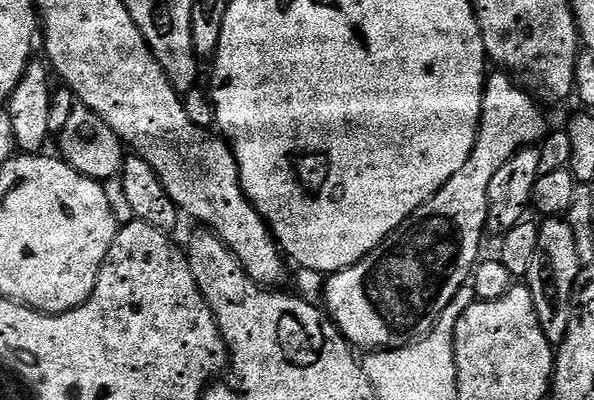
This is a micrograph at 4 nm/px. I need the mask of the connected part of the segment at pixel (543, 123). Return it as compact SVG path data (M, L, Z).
M500 70L493 73L493 76L491 73L484 81L480 129L476 135L474 150L470 150L470 158L462 165L462 170L458 170L458 174L454 174L450 182L439 188L406 224L394 229L392 235L387 236L370 255L354 266L344 268L341 272L333 272L327 277L328 285L324 288L325 302L323 301L327 315L345 340L357 349L405 348L432 331L442 310L450 306L450 298L454 298L454 294L458 294L458 290L469 283L472 270L481 259L480 243L486 237L488 191L494 174L498 174L498 169L505 162L510 162L510 158L514 158L514 154L518 154L523 148L539 145L549 131L550 125L539 102L535 100L537 97L527 87L519 88L512 81L515 79L511 75Z

